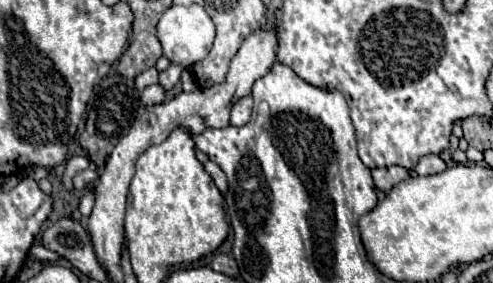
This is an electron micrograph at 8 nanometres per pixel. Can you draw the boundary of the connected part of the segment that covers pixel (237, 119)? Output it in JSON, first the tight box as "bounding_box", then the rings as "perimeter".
{"bounding_box":[231,97,253,127],"perimeter":[[[241,97],[233,109],[231,109],[231,125],[241,127],[251,119],[251,107],[253,107],[253,97]]]}

